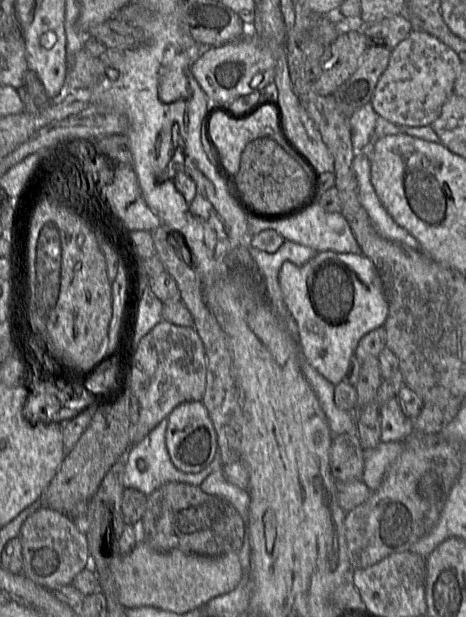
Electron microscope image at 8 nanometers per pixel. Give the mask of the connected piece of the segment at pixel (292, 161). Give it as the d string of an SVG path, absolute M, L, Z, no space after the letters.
M262 106L243 120L216 112L209 120L208 132L223 165L234 174L244 200L255 209L266 213L287 212L312 198L315 191L314 175L296 155L291 142L281 130L273 106Z

